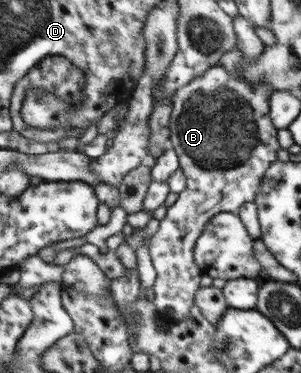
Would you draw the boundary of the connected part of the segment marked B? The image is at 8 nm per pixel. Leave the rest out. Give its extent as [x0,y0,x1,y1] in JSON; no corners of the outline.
[148,63,280,320]

